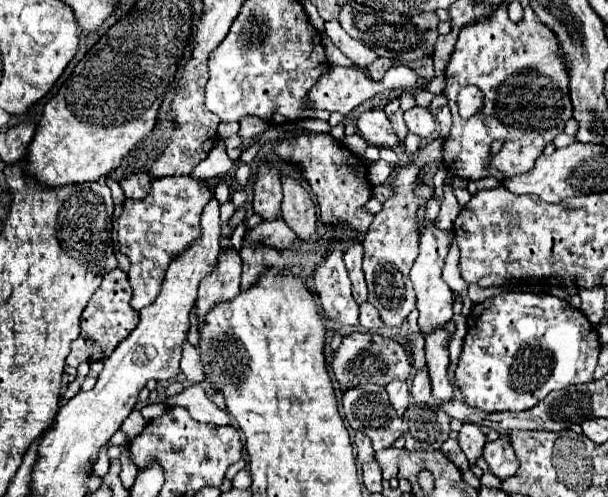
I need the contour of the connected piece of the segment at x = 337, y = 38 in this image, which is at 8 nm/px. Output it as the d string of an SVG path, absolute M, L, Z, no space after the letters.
M335 19L335 21L329 21L329 23L325 25L325 31L327 31L327 35L331 37L333 45L339 47L357 67L367 69L367 67L377 59L377 55L375 55L369 47L365 47L361 41L355 41L353 37L349 37L349 35L345 33L345 29L339 25L337 19Z

